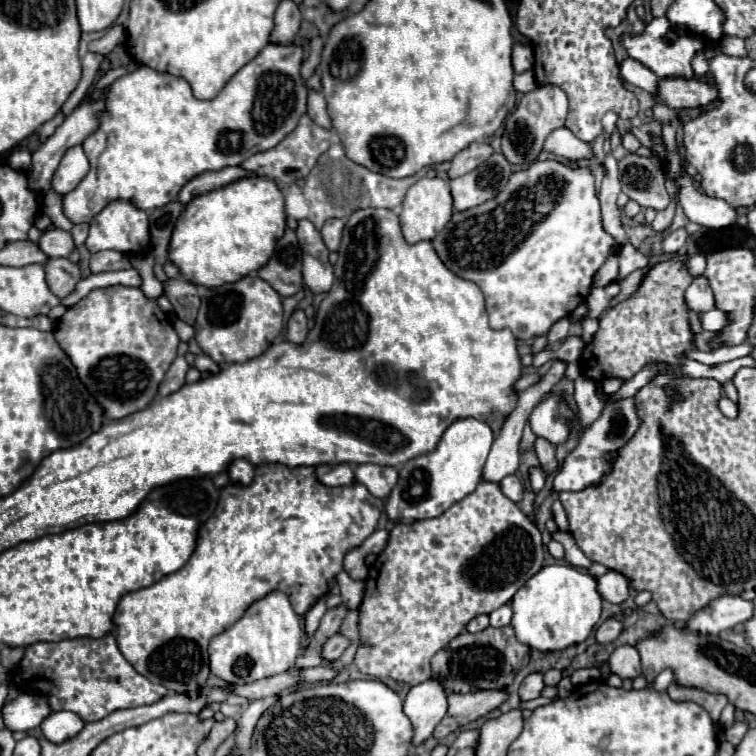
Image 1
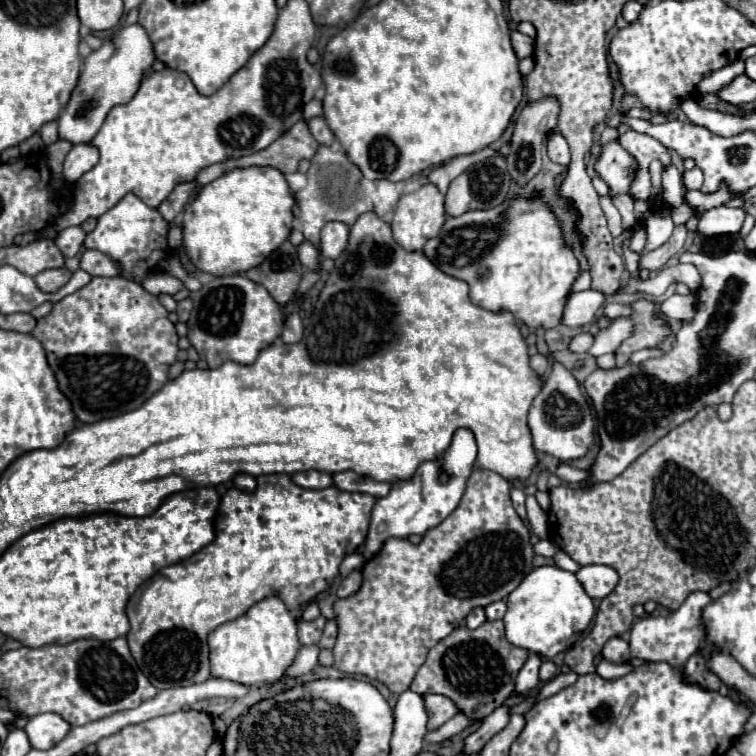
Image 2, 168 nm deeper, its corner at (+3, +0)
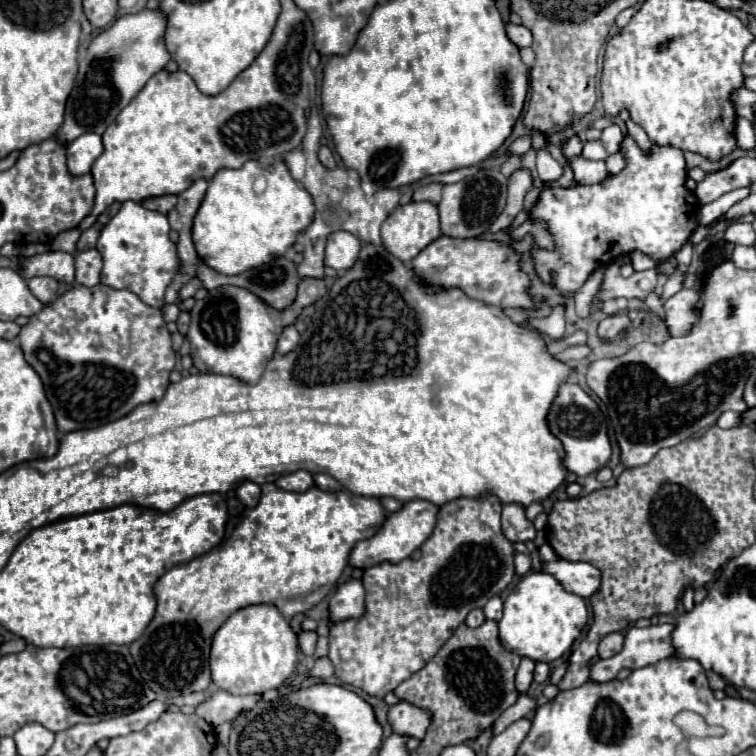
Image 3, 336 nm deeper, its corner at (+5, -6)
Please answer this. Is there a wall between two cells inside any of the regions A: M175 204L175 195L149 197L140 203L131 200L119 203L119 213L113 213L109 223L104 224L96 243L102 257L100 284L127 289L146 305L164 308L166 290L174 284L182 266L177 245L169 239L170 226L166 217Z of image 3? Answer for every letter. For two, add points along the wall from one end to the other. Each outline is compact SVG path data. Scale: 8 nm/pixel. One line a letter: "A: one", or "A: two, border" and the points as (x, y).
A: two, border (139, 204), (150, 210), (158, 210), (165, 214)

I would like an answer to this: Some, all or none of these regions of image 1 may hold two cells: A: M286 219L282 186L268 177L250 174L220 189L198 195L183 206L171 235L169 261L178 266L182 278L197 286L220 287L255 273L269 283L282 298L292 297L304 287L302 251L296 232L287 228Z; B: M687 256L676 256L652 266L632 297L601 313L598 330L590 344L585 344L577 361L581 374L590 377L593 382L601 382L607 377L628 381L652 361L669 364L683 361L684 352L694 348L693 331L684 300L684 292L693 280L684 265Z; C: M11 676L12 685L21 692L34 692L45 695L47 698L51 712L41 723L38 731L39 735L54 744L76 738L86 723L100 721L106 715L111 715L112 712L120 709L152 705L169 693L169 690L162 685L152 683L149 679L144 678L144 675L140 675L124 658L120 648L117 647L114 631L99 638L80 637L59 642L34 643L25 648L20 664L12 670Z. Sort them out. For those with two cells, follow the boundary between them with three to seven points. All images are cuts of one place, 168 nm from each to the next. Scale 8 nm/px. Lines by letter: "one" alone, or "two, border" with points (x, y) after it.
A: two, border (287, 228), (276, 242), (270, 258), (254, 272)
B: one
C: two, border (51, 712), (71, 710), (84, 724)

